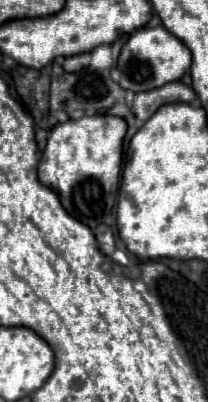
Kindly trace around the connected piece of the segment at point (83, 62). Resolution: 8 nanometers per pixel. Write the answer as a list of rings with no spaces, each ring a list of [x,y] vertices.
[[[78,54],[78,56],[70,56],[64,60],[64,70],[66,72],[80,72],[88,64],[90,64],[90,54]]]

